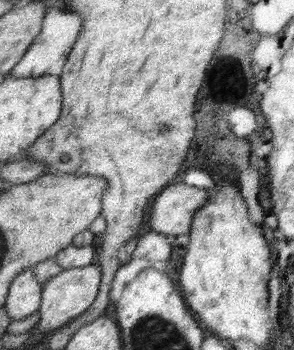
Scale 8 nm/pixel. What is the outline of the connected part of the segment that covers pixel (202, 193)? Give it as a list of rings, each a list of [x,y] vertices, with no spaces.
[[[184,182],[162,189],[152,201],[150,229],[168,237],[186,235],[191,229],[192,217],[208,201],[205,189]]]

